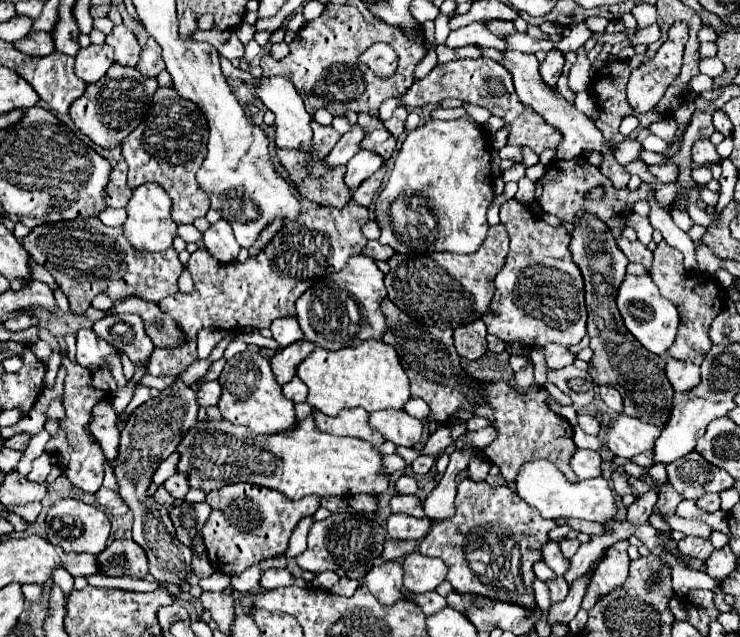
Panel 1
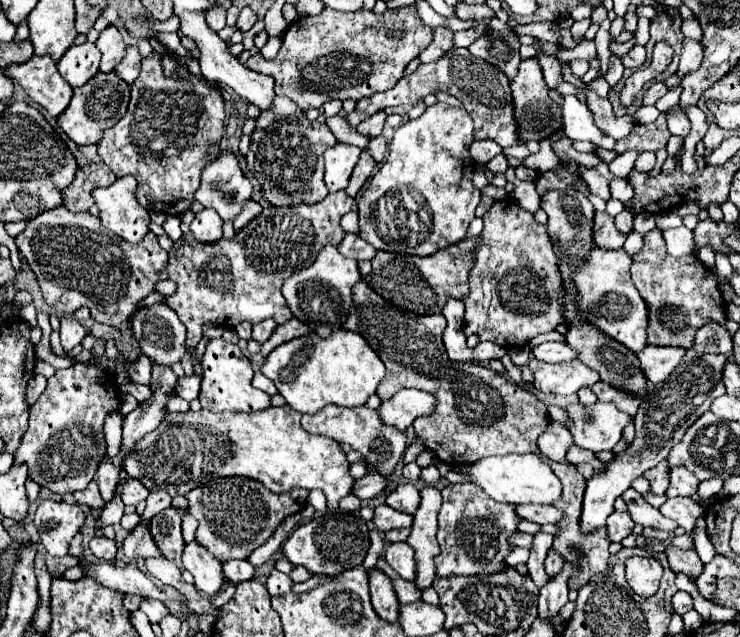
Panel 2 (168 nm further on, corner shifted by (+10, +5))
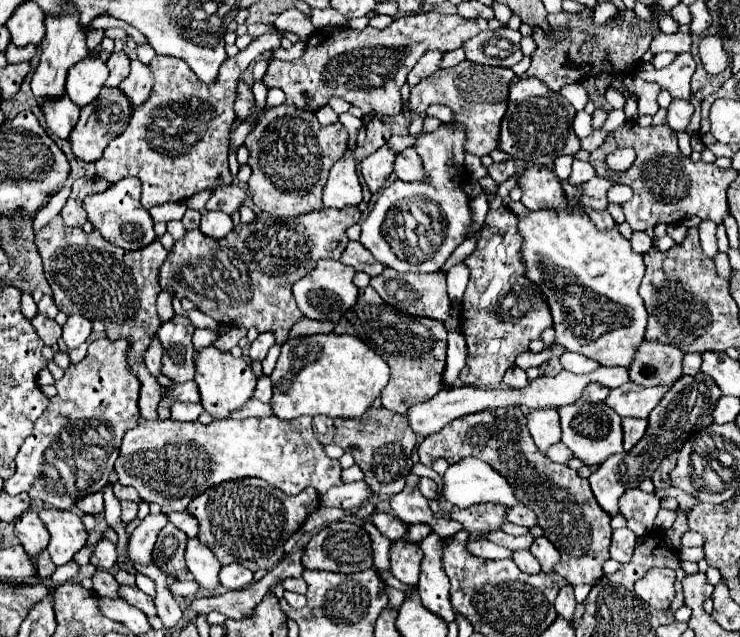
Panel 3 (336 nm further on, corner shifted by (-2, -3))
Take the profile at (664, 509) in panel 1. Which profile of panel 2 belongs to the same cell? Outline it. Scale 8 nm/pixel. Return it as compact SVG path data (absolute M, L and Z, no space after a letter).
M662 460L658 466L644 472L644 478L648 478L652 494L664 494L666 488L668 488L668 482L670 482L670 466L668 466L668 462Z

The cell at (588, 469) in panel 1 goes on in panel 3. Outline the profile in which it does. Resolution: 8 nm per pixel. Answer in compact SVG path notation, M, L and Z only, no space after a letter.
M540 408L528 414L528 430L540 448L540 452L548 452L548 448L556 442L560 442L560 420L558 412L554 408Z

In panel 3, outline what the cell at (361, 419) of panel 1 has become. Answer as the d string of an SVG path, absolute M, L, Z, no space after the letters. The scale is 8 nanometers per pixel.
M368 408L360 418L316 416L312 426L320 444L338 444L354 456L366 476L364 482L370 484L374 494L398 494L404 488L404 480L414 466L412 452L416 448L416 434L408 426L406 414L388 412L386 408Z

